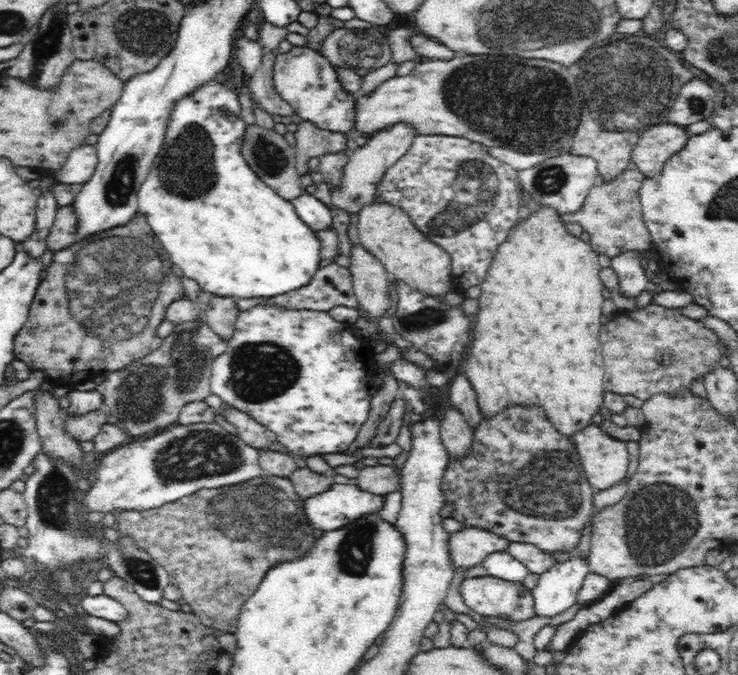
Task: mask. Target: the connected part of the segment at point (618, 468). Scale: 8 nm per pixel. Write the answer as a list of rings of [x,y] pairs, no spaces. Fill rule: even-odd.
[[[595,424],[574,434],[579,464],[594,490],[605,490],[627,476],[627,442],[606,435]]]

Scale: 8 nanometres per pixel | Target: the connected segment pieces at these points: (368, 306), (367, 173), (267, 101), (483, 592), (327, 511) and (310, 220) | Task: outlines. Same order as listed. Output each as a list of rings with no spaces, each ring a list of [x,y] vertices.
[[[361,242],[350,245],[349,266],[353,291],[370,318],[382,316],[388,308],[389,288],[393,276]]]
[[[400,121],[396,125],[390,125],[368,136],[365,146],[349,151],[349,160],[343,170],[342,183],[336,188],[336,192],[331,191],[332,203],[348,213],[358,213],[360,208],[374,202],[376,182],[379,182],[387,168],[408,152],[416,135],[418,135],[418,129],[412,123]]]
[[[278,49],[266,51],[263,54],[264,60],[258,68],[257,75],[252,76],[250,80],[250,98],[256,103],[260,103],[264,109],[269,109],[270,114],[279,114],[280,116],[291,116],[293,110],[289,104],[280,96],[275,89],[272,81],[274,66],[277,60],[276,56],[281,56]]]
[[[466,577],[460,584],[466,604],[484,616],[497,616],[521,621],[535,615],[530,591],[512,581],[496,577]]]
[[[333,484],[327,492],[305,499],[303,512],[312,528],[330,531],[363,515],[380,512],[385,500],[384,495],[367,492],[354,484]]]
[[[307,192],[289,200],[298,216],[308,227],[316,230],[325,230],[332,227],[332,212],[320,199]]]

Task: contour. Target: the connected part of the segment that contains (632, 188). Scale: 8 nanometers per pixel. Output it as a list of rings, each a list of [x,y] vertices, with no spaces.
[[[630,167],[614,180],[597,183],[590,189],[584,207],[573,214],[562,214],[561,222],[580,224],[582,230],[590,235],[592,250],[598,254],[614,258],[627,250],[644,251],[652,248],[652,237],[646,228],[639,199],[639,190],[646,178],[640,170]]]

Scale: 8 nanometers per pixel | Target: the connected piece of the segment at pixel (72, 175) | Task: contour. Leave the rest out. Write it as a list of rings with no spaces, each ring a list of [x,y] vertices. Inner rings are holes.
[[[94,145],[78,146],[76,150],[70,151],[62,168],[55,171],[55,180],[57,183],[70,185],[86,184],[92,178],[97,162],[98,155]]]

